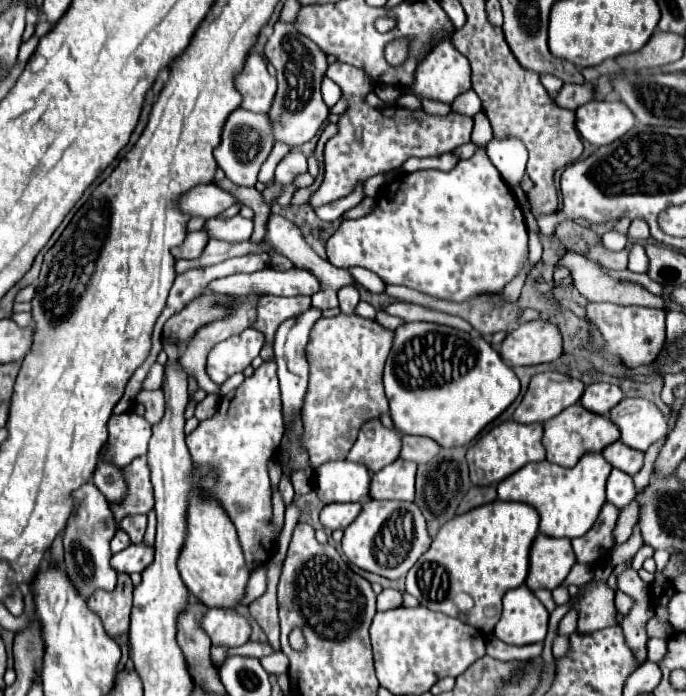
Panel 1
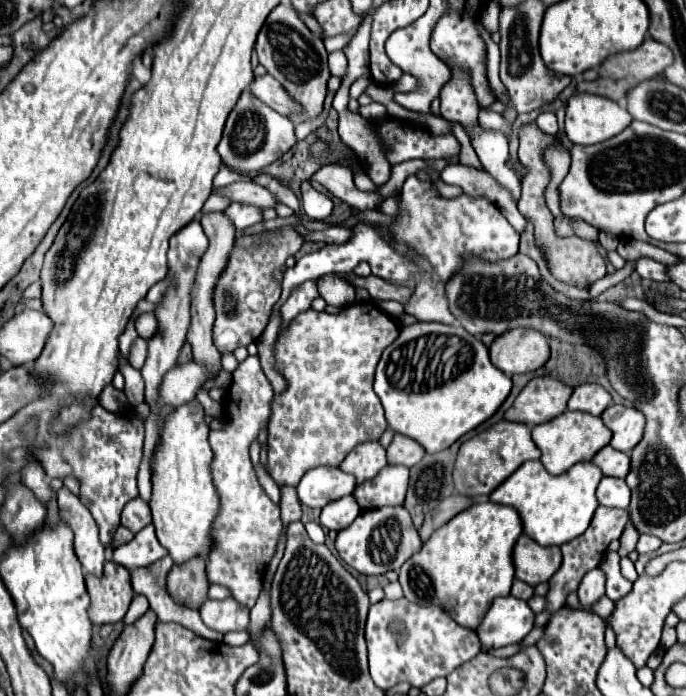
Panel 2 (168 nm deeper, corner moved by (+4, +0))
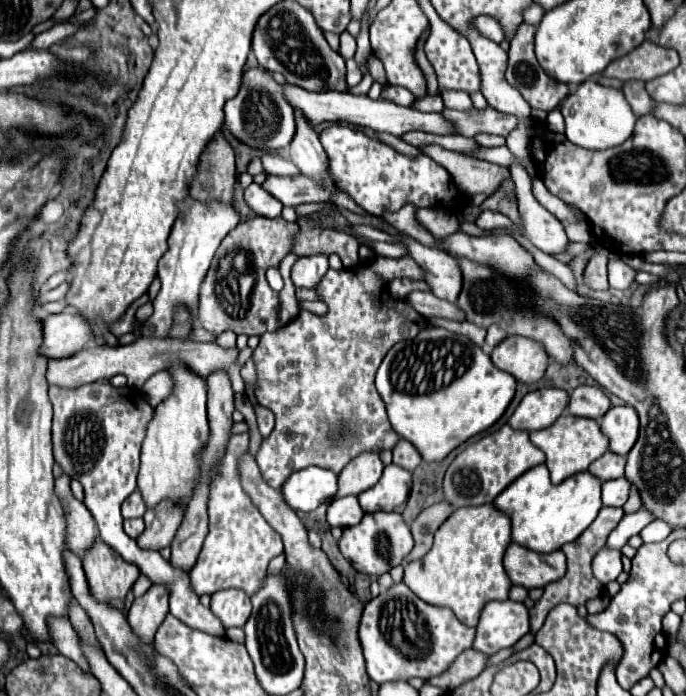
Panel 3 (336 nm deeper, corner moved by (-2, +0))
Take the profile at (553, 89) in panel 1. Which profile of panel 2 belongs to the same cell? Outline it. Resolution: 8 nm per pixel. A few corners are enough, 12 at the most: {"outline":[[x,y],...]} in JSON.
{"outline":[[553,111],[539,113],[537,121],[545,133],[557,133],[557,117]]}

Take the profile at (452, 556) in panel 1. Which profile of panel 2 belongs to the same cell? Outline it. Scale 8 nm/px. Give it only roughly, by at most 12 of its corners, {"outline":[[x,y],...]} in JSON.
{"outline":[[491,501],[405,561],[405,599],[477,629],[515,579],[519,511]]}

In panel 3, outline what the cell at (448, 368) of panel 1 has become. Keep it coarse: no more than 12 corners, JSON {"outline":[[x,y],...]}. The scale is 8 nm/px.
{"outline":[[443,327],[393,345],[375,383],[423,461],[505,413],[517,385]]}

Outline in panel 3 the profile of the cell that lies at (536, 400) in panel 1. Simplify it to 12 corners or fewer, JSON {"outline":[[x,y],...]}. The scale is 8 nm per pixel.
{"outline":[[543,387],[523,397],[509,425],[545,429],[561,417],[567,391]]}

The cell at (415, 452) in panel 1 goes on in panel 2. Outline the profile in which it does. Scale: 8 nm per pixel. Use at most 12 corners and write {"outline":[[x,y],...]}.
{"outline":[[395,435],[387,447],[389,465],[413,467],[425,449],[411,437]]}

